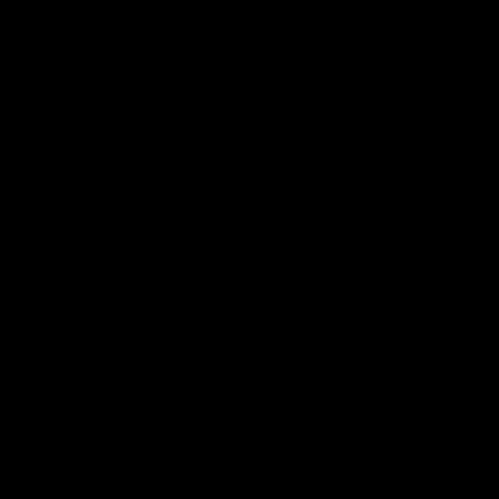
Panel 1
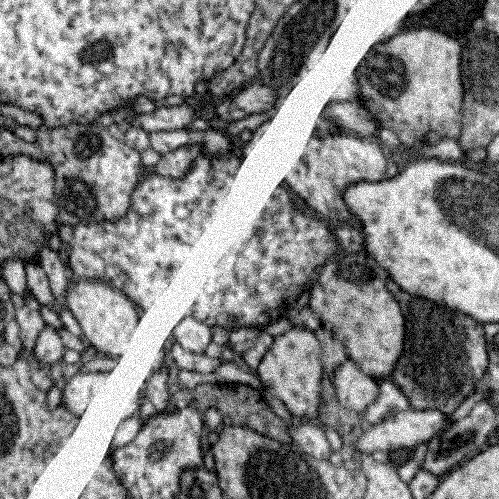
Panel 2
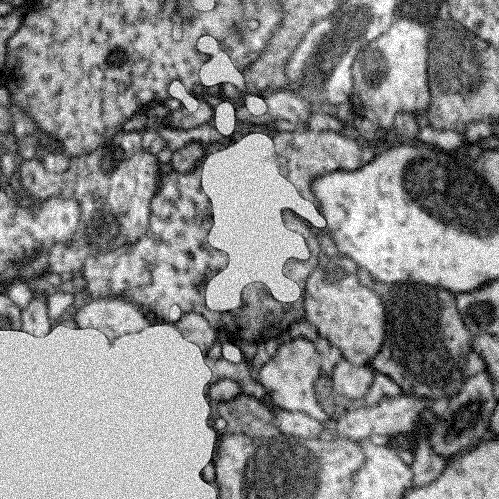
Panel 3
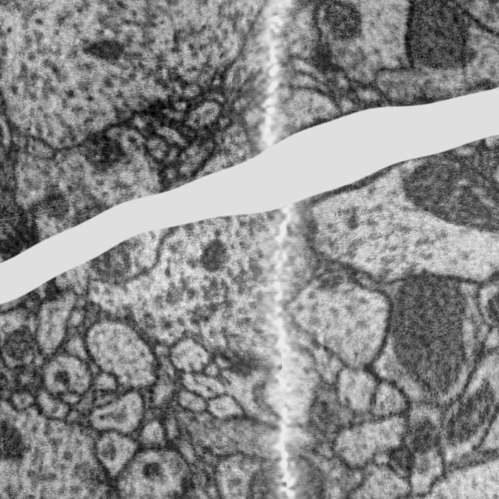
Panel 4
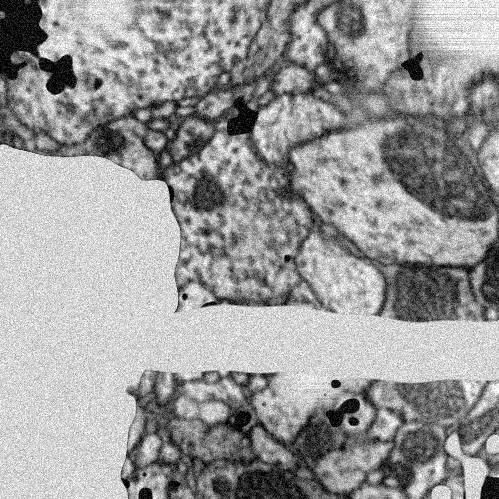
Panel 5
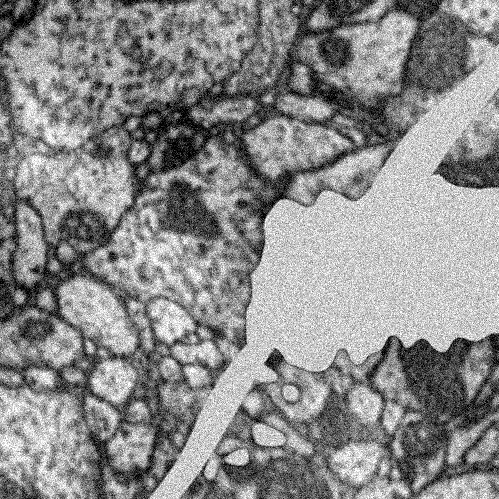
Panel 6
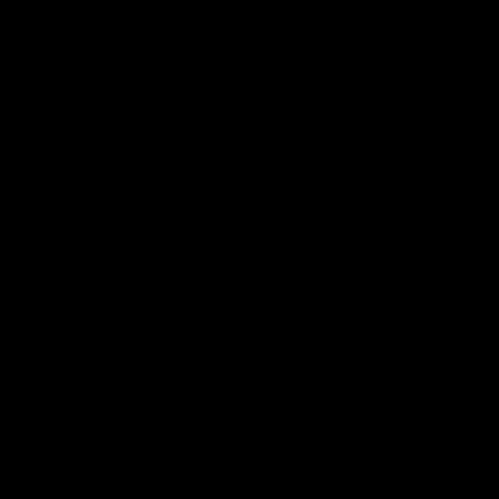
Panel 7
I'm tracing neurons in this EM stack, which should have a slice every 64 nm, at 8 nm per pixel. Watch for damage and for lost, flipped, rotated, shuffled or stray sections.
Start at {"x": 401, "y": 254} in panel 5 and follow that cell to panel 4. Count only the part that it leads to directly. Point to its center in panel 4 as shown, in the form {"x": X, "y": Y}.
{"x": 422, "y": 219}

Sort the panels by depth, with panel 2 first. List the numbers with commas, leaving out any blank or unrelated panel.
2, 3, 4, 5, 6

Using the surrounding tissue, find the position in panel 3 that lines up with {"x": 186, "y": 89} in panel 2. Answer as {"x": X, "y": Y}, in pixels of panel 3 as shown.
{"x": 193, "y": 87}

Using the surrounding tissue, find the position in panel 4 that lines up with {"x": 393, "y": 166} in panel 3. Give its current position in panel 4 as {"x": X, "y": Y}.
{"x": 403, "y": 178}

